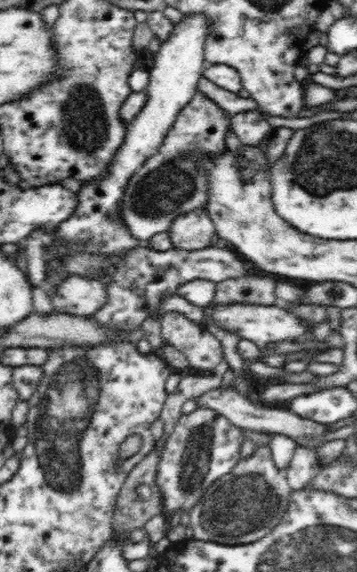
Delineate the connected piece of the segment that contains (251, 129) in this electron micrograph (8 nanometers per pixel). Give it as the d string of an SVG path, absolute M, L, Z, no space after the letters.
M258 111L235 114L231 118L232 131L244 146L258 146L263 137L272 131L271 125Z

